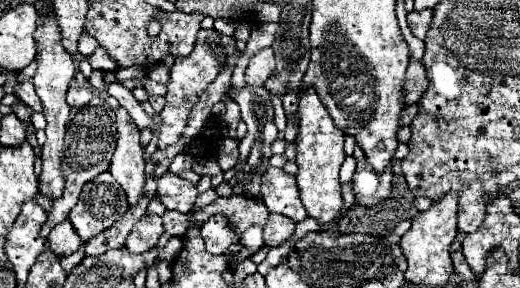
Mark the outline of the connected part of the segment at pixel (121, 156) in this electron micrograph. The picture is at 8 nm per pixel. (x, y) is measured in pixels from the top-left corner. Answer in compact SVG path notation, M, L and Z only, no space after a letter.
M125 108L115 110L115 126L117 126L115 134L117 148L113 152L109 172L125 190L129 204L135 206L139 196L143 194L145 184L143 148L139 144L139 132L137 128L133 128L133 120L129 120Z

